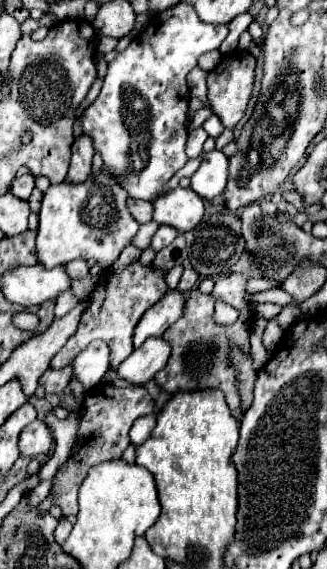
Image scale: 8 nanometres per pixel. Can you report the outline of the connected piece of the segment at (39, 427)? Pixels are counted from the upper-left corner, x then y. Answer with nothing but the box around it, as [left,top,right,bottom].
[18,419,52,457]

